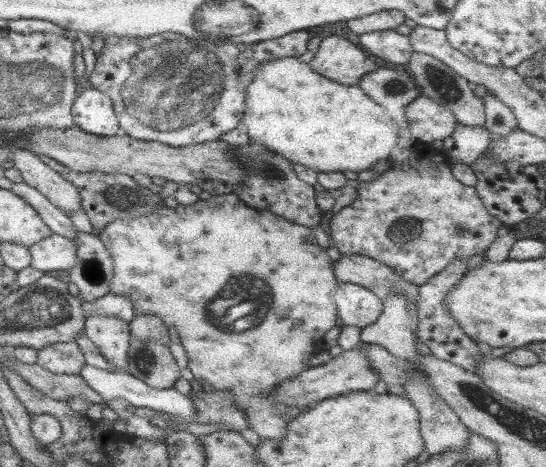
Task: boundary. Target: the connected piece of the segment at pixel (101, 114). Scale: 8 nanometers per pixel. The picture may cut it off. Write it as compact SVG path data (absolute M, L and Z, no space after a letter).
M89 86L77 95L71 113L76 125L84 132L100 136L124 134L119 125L111 98L97 88Z

